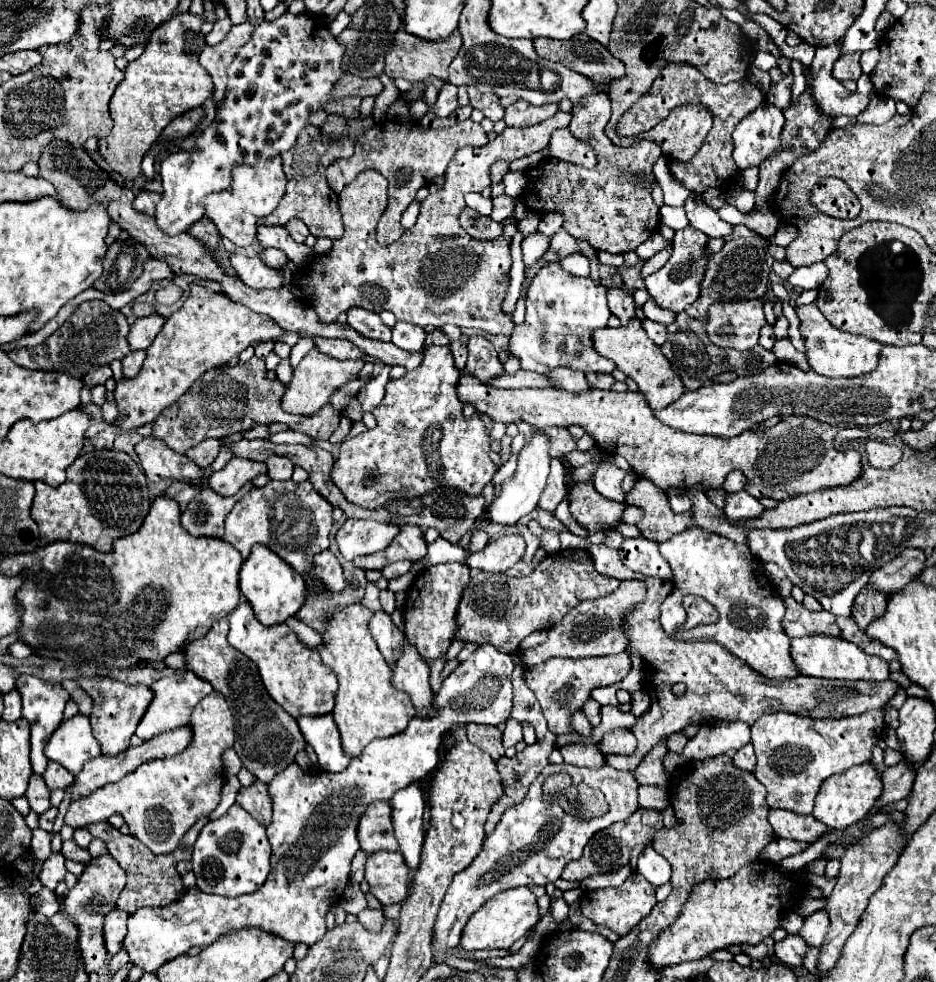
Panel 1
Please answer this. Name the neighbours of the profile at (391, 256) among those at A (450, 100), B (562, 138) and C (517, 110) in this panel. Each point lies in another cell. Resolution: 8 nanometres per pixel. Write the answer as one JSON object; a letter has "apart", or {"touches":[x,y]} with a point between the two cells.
{"A":"apart","B":{"touches":[553,131]},"C":{"touches":[533,124]}}

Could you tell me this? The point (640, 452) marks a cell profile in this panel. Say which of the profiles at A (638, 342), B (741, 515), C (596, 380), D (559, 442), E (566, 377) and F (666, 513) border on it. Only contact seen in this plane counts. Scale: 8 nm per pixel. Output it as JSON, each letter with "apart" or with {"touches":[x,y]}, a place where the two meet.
{"A":{"touches":[646,400]},"B":{"touches":[750,494]},"C":{"touches":[600,388]},"D":{"touches":[556,426]},"E":{"touches":[569,391]},"F":{"touches":[653,482]}}

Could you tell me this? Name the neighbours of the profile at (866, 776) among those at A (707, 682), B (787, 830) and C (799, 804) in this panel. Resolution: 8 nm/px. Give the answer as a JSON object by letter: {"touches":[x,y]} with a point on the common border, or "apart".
{"A":"apart","B":{"touches":[821,822]},"C":{"touches":[833,775]}}

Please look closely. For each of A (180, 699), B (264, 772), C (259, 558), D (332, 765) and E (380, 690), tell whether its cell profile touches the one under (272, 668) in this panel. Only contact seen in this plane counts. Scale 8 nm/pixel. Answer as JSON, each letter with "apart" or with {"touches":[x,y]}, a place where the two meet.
{"A":"apart","B":{"touches":[257,670]},"C":{"touches":[256,616]},"D":{"touches":[314,715]},"E":{"touches":[334,675]}}

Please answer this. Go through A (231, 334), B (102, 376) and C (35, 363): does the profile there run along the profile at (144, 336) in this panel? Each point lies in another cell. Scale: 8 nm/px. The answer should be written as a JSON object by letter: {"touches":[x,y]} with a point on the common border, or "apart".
{"A":{"touches":[156,335]},"B":"apart","C":{"touches":[128,340]}}

